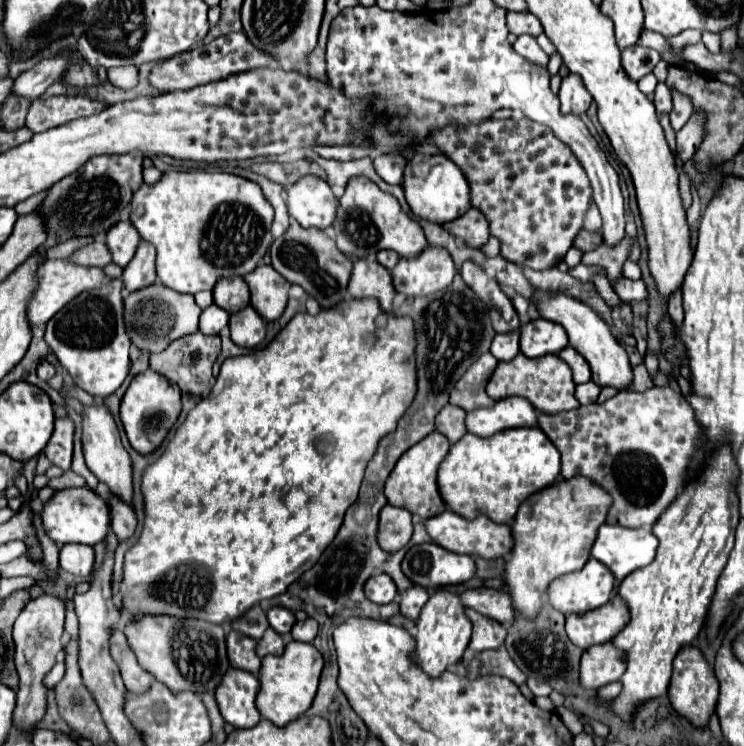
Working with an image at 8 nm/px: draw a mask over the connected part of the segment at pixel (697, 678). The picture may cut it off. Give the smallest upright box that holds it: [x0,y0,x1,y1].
[668,646,718,728]

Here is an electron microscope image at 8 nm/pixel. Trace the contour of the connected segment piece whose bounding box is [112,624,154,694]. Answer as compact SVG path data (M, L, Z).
M118 624L116 630L112 632L112 658L116 658L120 672L122 672L122 680L128 688L128 692L132 694L144 694L150 690L154 676L150 672L146 672L138 660L136 654L132 652L132 648L126 642L124 636L124 626Z

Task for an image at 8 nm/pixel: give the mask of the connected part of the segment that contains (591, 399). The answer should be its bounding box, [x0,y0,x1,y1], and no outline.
[576,382,600,404]

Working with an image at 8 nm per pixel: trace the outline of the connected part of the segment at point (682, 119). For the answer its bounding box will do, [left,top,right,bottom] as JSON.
[670,92,692,132]

